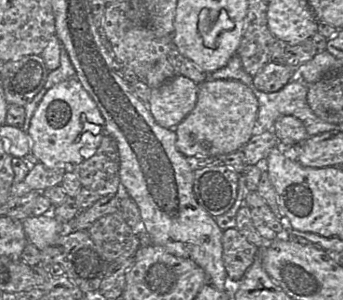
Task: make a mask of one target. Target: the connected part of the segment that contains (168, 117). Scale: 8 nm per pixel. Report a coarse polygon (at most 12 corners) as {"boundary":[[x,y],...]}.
{"boundary":[[182,75],[151,89],[148,108],[162,127],[194,109],[199,85]]}

